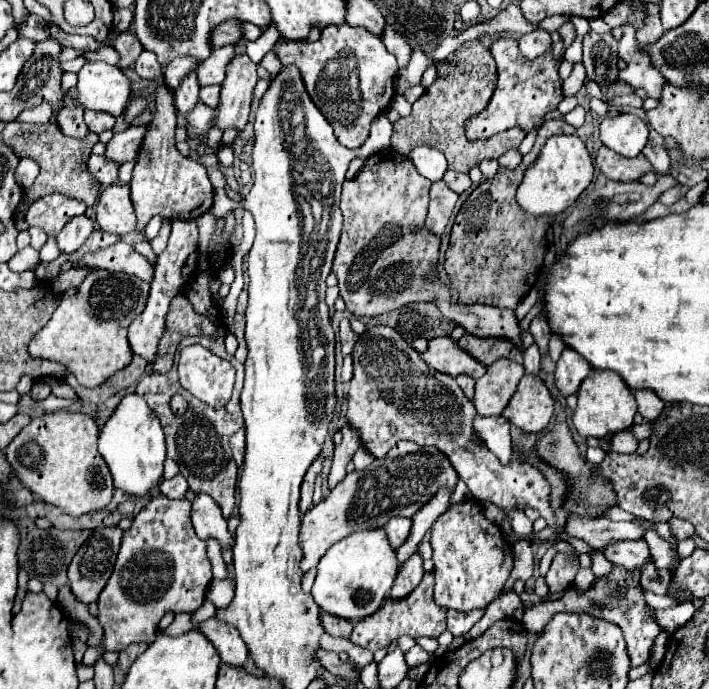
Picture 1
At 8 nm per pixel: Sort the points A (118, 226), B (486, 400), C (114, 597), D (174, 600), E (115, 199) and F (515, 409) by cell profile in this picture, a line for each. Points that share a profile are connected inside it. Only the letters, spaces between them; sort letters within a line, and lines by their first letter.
A E
B
C D
F

